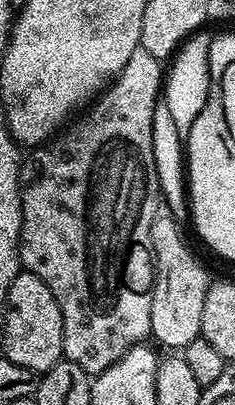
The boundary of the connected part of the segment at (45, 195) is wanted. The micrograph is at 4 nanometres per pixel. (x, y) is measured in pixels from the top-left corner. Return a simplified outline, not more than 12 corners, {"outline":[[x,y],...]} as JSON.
{"outline":[[163,61],[20,164],[18,259],[65,359],[150,336]]}

